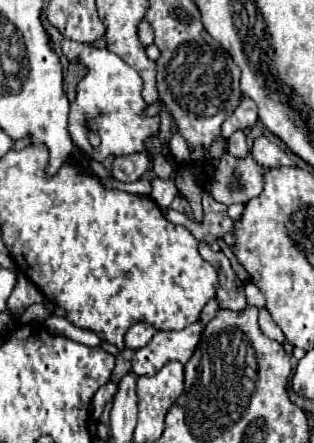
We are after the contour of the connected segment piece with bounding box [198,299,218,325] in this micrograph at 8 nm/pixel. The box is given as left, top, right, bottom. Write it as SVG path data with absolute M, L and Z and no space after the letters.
M210 299L210 303L206 303L206 307L202 309L202 315L200 315L200 323L208 323L208 321L212 321L214 319L214 315L218 313L218 301L216 299Z

